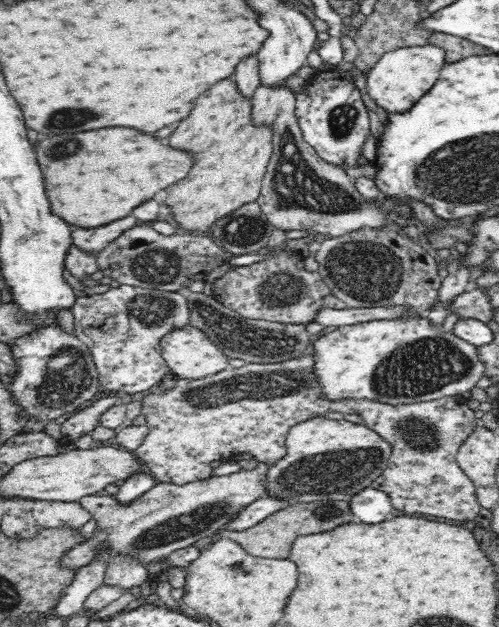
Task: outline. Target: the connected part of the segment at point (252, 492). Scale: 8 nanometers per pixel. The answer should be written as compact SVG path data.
M259 461L252 470L202 478L185 485L157 482L141 497L126 505L121 504L114 495L105 492L81 497L78 503L91 514L96 526L89 538L75 543L61 555L59 564L61 568L77 573L101 554L107 554L109 559L105 567L108 567L115 556L129 556L129 560L148 567L178 549L211 536L225 523L229 523L229 519L233 519L241 509L247 508L258 497L263 497L263 493L267 491L263 484L267 469L269 463Z

